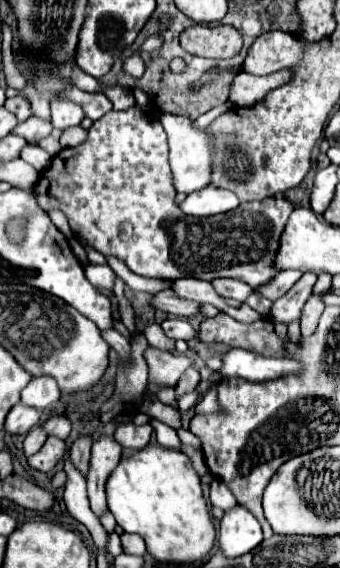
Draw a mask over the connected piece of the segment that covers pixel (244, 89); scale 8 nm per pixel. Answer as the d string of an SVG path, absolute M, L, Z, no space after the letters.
M279 70L271 76L251 76L247 72L239 72L233 82L231 82L231 92L229 92L229 100L235 106L253 106L259 100L265 98L265 94L273 88L279 88L283 84L287 84L291 80L293 72L287 70Z

